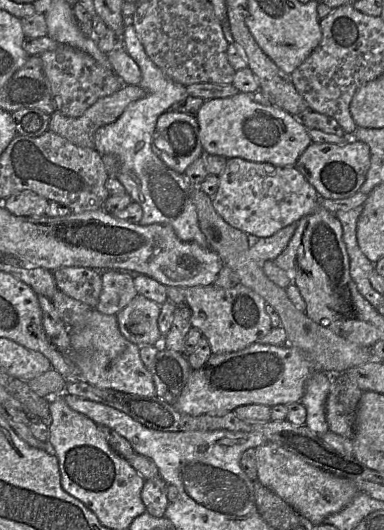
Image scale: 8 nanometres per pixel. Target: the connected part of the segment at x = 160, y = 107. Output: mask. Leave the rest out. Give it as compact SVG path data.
M133 24L124 28L124 47L138 64L142 79L139 86L146 90L144 98L131 102L120 117L95 133L95 149L101 155L113 154L119 159L116 178L125 187L132 201L141 205L143 217L139 224L154 223L170 225L177 237L183 241L195 242L208 247L202 233L192 191L195 187L184 174L179 174L168 167L153 151L152 138L159 116L182 99L188 97L186 87L167 77L146 54Z

